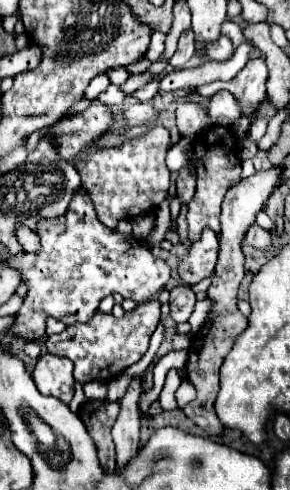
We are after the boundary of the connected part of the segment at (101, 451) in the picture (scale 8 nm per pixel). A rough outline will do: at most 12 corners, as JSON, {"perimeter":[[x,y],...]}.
{"perimeter":[[86,401],[78,411],[96,443],[100,467],[116,465],[110,431],[118,401]]}

